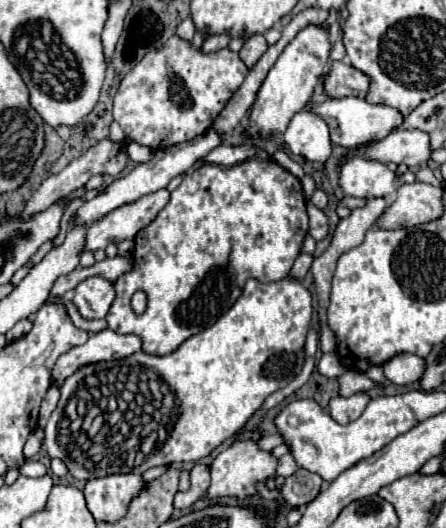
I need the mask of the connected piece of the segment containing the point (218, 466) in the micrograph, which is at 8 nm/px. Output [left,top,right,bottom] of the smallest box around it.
[207,439,277,499]

